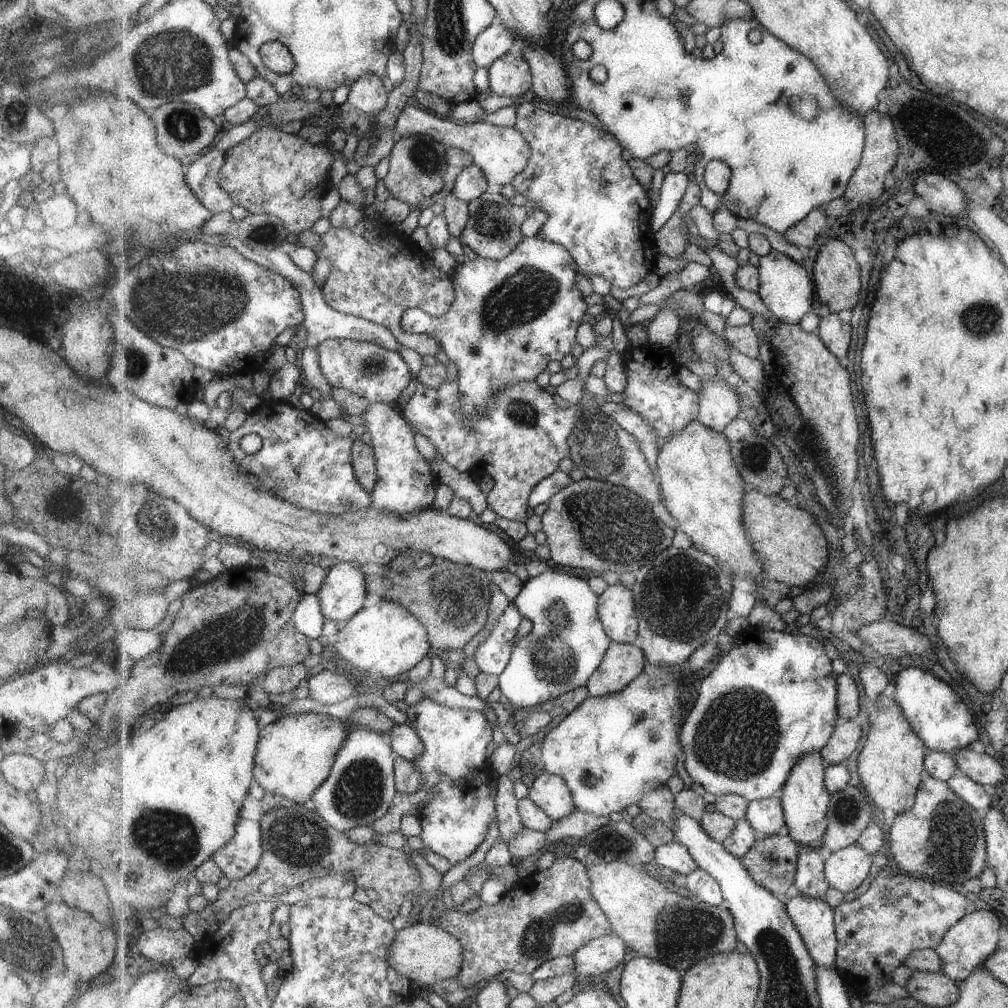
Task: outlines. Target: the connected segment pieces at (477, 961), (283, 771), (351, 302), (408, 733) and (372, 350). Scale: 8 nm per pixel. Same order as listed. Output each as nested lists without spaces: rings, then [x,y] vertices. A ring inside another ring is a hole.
[[[569,856],[556,857],[549,869],[530,873],[516,886],[507,889],[499,903],[494,905],[482,903],[476,912],[470,914],[463,914],[452,908],[441,912],[437,923],[462,942],[464,954],[459,982],[465,988],[475,986],[481,980],[491,978],[503,970],[531,975],[545,962],[573,955],[585,944],[615,934],[607,914],[593,898],[593,880],[588,876],[587,865]]]
[[[329,714],[288,715],[262,729],[255,758],[254,779],[269,794],[277,794],[288,803],[304,804],[327,782],[339,750],[349,733],[347,724]]]
[[[370,218],[359,222],[355,228],[335,228],[332,226],[322,234],[323,246],[316,251],[318,260],[327,260],[331,264],[331,274],[323,286],[325,302],[334,310],[343,314],[357,316],[367,321],[389,328],[395,339],[405,348],[417,351],[421,357],[439,354],[441,340],[437,336],[407,332],[403,328],[403,316],[413,308],[421,308],[431,316],[445,316],[455,303],[453,271],[443,272],[434,263],[429,254],[416,249],[416,244],[399,232],[396,224],[389,224],[382,219]]]
[[[394,724],[386,735],[398,757],[416,763],[417,760],[425,756],[425,742],[412,725]]]
[[[326,339],[316,350],[321,373],[331,387],[351,391],[370,403],[393,405],[413,381],[411,368],[399,352],[373,342]]]

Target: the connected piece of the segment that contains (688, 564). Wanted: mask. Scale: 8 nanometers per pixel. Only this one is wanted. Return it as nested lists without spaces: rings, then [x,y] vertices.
[[[694,546],[687,550],[670,547],[635,573],[636,583],[632,590],[638,610],[638,645],[646,653],[647,661],[657,666],[685,664],[697,648],[705,642],[715,641],[719,634],[724,633],[729,598],[725,596],[725,590],[719,586],[719,572],[722,567],[713,556]]]

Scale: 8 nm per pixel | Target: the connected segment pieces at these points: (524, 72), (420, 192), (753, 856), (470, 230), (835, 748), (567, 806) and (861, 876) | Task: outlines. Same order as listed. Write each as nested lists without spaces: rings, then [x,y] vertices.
[[[508,53],[489,66],[488,80],[494,94],[519,98],[532,90],[534,74],[523,56]]]
[[[403,136],[397,140],[389,156],[389,174],[384,179],[385,185],[394,198],[405,202],[411,208],[421,206],[425,200],[429,200],[433,195],[439,195],[439,191],[443,190],[445,172],[449,168],[447,154],[447,147],[431,136]]]
[[[784,832],[767,836],[767,834],[756,834],[757,842],[747,856],[743,858],[743,864],[746,866],[751,877],[758,882],[759,885],[774,893],[779,898],[789,892],[789,888],[795,884],[795,876],[798,875],[798,861],[800,854],[800,845]]]
[[[489,194],[473,200],[469,204],[471,221],[467,224],[461,242],[469,247],[478,257],[491,260],[504,260],[511,252],[518,248],[519,242],[524,240],[521,226],[527,220],[527,210],[523,207],[513,206],[503,194]]]
[[[841,720],[838,728],[835,728],[834,736],[831,736],[830,744],[823,748],[822,756],[829,765],[845,764],[851,754],[859,748],[863,740],[863,725],[861,721]]]
[[[546,771],[541,772],[534,780],[528,797],[554,821],[566,819],[576,810],[570,786],[561,776]]]
[[[858,844],[826,854],[825,878],[841,893],[857,890],[871,874],[873,858]]]

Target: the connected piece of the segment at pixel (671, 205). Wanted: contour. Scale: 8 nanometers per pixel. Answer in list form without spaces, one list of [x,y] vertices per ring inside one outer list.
[[[670,171],[664,176],[664,181],[659,192],[659,201],[651,212],[651,229],[657,232],[663,228],[665,222],[677,212],[681,200],[689,189],[688,175]]]

